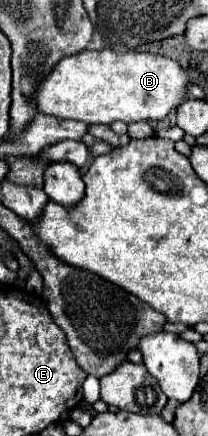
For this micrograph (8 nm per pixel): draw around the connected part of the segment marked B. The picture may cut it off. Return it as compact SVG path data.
M112 49L82 51L64 57L52 69L44 85L38 87L34 103L40 113L60 119L78 119L90 125L110 125L114 121L160 121L186 99L188 85L188 75L180 63L170 57L136 51L114 53Z

